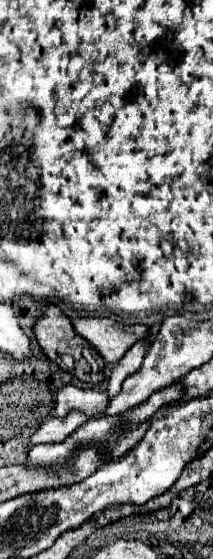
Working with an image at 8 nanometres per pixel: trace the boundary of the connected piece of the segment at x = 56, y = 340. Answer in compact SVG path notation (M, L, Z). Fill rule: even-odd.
M48 305L44 315L36 321L34 325L34 335L36 335L36 341L40 343L40 347L44 349L44 353L48 355L50 361L54 361L58 367L62 367L64 371L68 371L68 367L62 363L62 355L72 355L76 359L76 371L72 371L74 377L78 379L88 379L88 371L92 373L94 369L94 375L90 375L90 383L100 383L104 379L104 373L102 373L102 367L104 367L104 359L100 357L100 353L96 353L96 349L84 339L80 337L78 333L74 333L74 327L72 327L72 321L56 307L56 305Z

